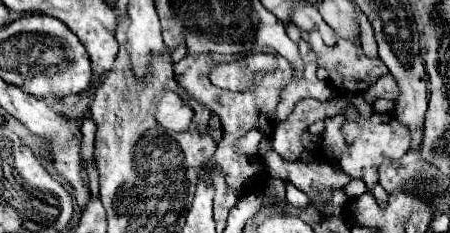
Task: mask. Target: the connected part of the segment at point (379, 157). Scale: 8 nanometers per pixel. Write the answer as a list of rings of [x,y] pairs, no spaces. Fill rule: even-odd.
[[[348,107],[344,111],[340,111],[334,117],[326,117],[324,119],[324,133],[322,133],[322,141],[320,141],[320,151],[324,153],[324,159],[338,171],[344,171],[346,175],[352,175],[352,179],[360,179],[366,183],[368,191],[376,185],[378,181],[378,165],[384,163],[386,159],[390,161],[398,161],[410,147],[412,139],[410,139],[410,131],[406,125],[402,125],[396,115],[392,113],[372,113],[368,119],[362,119],[356,107]],[[346,119],[356,119],[362,123],[362,137],[356,139],[352,145],[344,143],[342,137],[342,123]]]

